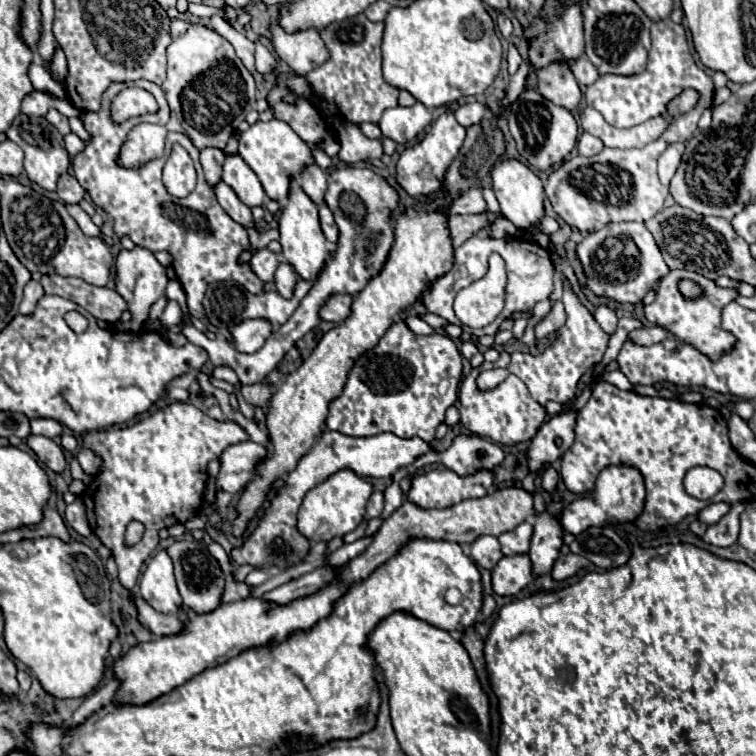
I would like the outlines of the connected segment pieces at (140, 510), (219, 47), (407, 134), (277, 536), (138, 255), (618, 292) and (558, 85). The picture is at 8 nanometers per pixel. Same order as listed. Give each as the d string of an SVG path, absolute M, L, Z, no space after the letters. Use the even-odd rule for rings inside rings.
M173 402L171 406L165 406L157 412L153 412L149 418L135 422L133 426L125 428L105 428L105 430L93 430L83 436L83 448L95 452L95 456L101 458L101 468L97 476L87 484L87 488L81 494L81 500L87 508L87 520L97 534L97 538L111 550L117 566L119 566L119 582L123 588L131 590L137 584L139 572L143 562L149 558L149 554L159 544L159 530L171 528L173 524L185 524L189 518L193 518L203 502L203 488L207 480L207 464L209 460L215 460L221 456L221 452L231 446L245 442L249 436L241 426L235 422L217 422L211 420L205 412L195 408L187 402ZM131 520L137 520L145 526L145 534L139 544L133 548L125 546L125 528Z
M191 24L183 36L173 38L167 48L167 60L167 78L161 86L171 106L167 128L187 134L199 150L207 146L223 150L227 138L245 120L247 110L255 106L255 80L251 72L237 58L233 46L203 24Z
M417 102L411 108L395 106L385 110L379 128L383 136L391 138L395 144L407 146L427 128L429 122L431 122L431 112L421 102Z
M325 430L323 436L319 438L319 442L315 442L313 448L299 460L297 468L293 472L289 472L287 484L273 498L269 510L259 520L257 530L251 534L251 538L247 542L243 542L241 548L233 548L233 552L231 552L233 562L253 564L253 566L267 570L269 574L275 572L277 568L287 568L291 564L297 564L299 560L303 560L307 556L307 552L311 548L309 540L303 538L295 526L297 510L299 510L299 504L301 504L303 496L307 494L307 490L315 488L317 484L325 482L331 474L345 470L345 468L353 470L361 478L387 478L387 476L393 476L401 466L413 464L419 456L427 454L429 450L433 450L431 444L421 442L421 438L397 438L395 434L389 434L389 432L369 436L369 438L353 438L353 436L345 436L341 432Z
M135 246L133 250L121 250L119 256L117 256L115 266L119 268L119 276L115 276L115 290L125 298L127 306L129 306L131 324L133 324L131 330L139 332L143 322L149 316L149 310L151 310L153 302L157 302L157 298L161 298L165 294L165 286L169 282L167 272L149 250L139 248L139 246ZM117 280L119 280L119 284L117 284Z
M619 222L609 224L597 232L591 232L577 246L577 256L583 262L587 274L587 286L597 296L609 296L617 302L637 304L643 300L653 282L669 274L663 262L661 250L655 244L653 234L641 222Z
M549 62L545 70L537 70L537 92L567 110L575 110L581 100L573 72L569 66L557 66L557 62Z

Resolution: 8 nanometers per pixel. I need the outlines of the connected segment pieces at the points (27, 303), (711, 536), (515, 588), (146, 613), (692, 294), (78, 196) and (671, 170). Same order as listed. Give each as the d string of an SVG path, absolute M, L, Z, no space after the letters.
M29 280L27 284L25 284L25 290L23 290L23 302L21 302L21 314L31 314L33 312L33 308L35 308L35 304L37 304L37 300L43 296L43 288L41 288L41 284L39 282L35 282L35 280Z
M733 504L729 514L725 514L717 524L707 528L703 540L707 544L713 544L713 546L731 546L731 544L735 544L737 534L739 534L739 514L741 512L743 512L743 508Z
M515 554L513 558L505 556L493 570L493 590L499 596L515 596L533 580L535 574L529 554Z
M137 598L137 608L139 608L139 620L141 620L141 624L147 626L157 636L177 634L183 628L183 622L177 616L155 612L143 598Z
M681 280L679 282L679 291L686 298L696 298L701 295L701 288L692 280Z
M69 172L61 174L59 182L57 182L57 196L63 200L63 202L71 202L71 204L79 204L85 196L85 190L81 188L81 184L77 182L75 176L71 176Z
M669 144L667 150L661 154L659 158L659 178L661 178L661 184L669 184L669 180L673 178L679 162L681 162L681 154L683 154L685 146L683 144Z

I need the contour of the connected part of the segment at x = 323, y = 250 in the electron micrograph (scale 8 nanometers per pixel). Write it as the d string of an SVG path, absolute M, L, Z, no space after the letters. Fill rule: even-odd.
M289 178L289 196L287 196L287 204L281 208L279 232L281 232L279 242L283 246L283 260L295 268L299 278L303 280L315 278L317 272L325 266L325 260L329 258L329 252L333 246L323 236L319 214L317 214L317 204L301 190L301 184L295 178Z

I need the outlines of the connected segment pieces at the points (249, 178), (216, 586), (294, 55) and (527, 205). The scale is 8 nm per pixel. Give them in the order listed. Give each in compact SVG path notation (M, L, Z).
M239 154L225 158L221 180L229 184L235 190L235 194L241 198L241 202L245 202L249 208L263 206L265 190L259 178L255 176L255 172L245 164L245 160Z
M179 540L167 548L167 554L175 564L175 578L177 578L177 588L183 598L183 604L195 614L215 610L221 604L223 574L221 568L217 566L217 560L207 552L205 544L197 544L193 540Z
M273 22L269 30L275 54L301 76L305 76L329 58L329 52L317 30L297 30L289 34L281 30L279 22Z
M503 158L499 164L493 166L491 170L491 178L493 178L493 190L495 196L501 204L501 212L507 220L511 220L517 228L525 230L527 226L539 222L539 218L543 218L543 182L541 178L523 162L515 160L515 158Z

